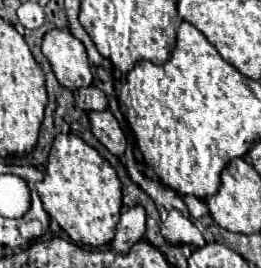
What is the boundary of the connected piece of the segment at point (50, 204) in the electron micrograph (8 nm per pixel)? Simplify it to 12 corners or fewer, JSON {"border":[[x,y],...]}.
{"border":[[78,135],[54,139],[36,189],[74,243],[114,239],[116,169]]}

